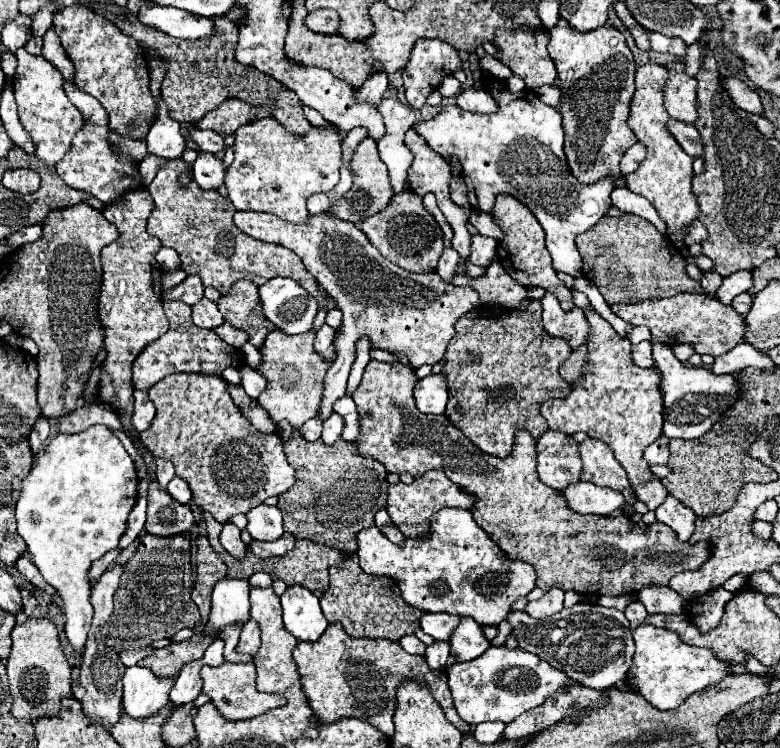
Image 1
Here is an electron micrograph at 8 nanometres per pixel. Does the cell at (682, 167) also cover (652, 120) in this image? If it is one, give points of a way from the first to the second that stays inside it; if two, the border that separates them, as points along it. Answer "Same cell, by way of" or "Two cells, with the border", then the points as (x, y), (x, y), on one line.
Same cell, by way of (661, 150)

